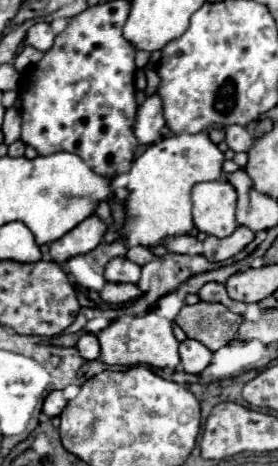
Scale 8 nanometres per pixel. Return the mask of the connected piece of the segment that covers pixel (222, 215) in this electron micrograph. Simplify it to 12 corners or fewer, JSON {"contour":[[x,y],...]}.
{"contour":[[227,180],[191,190],[195,226],[231,236],[237,194]]}

